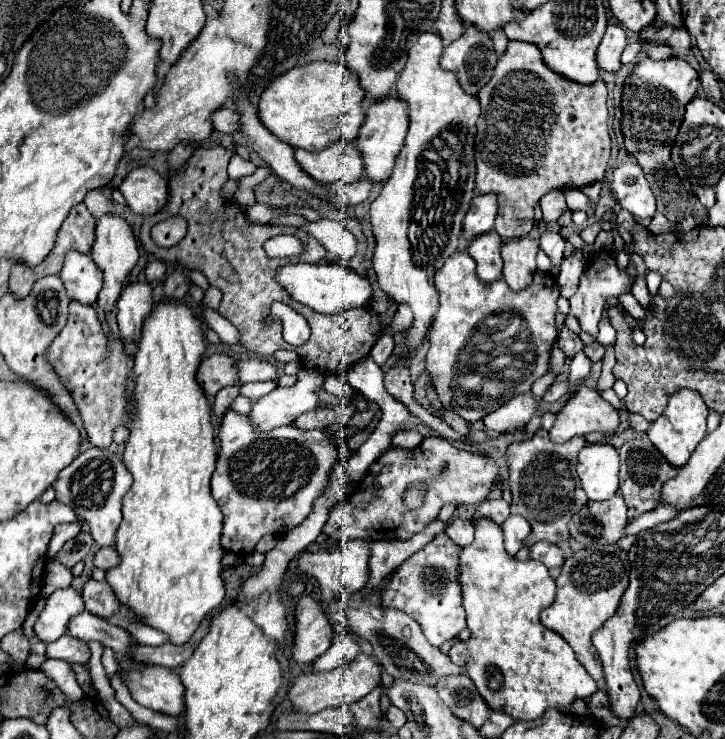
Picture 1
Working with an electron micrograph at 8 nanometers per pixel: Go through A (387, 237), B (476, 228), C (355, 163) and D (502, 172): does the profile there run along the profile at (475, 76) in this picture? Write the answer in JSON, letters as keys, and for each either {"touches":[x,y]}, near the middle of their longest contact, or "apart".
{"A":{"touches":[454,75]},"B":"apart","C":"apart","D":{"touches":[489,79]}}

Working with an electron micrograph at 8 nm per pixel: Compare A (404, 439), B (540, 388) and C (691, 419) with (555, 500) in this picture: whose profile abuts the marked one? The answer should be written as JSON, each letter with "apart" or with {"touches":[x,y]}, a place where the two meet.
{"A":"apart","B":"apart","C":"apart"}

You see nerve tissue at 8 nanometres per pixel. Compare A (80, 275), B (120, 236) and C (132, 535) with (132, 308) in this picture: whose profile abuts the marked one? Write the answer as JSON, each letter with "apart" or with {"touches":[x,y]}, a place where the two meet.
{"A":"apart","B":{"touches":[120,293]},"C":{"touches":[144,320]}}

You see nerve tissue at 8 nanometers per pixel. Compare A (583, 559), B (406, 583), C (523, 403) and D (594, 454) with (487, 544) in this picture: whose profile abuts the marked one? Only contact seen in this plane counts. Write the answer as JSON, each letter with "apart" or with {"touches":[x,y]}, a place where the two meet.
{"A":{"touches":[564,638]},"B":{"touches":[461,587]},"C":"apart","D":"apart"}

